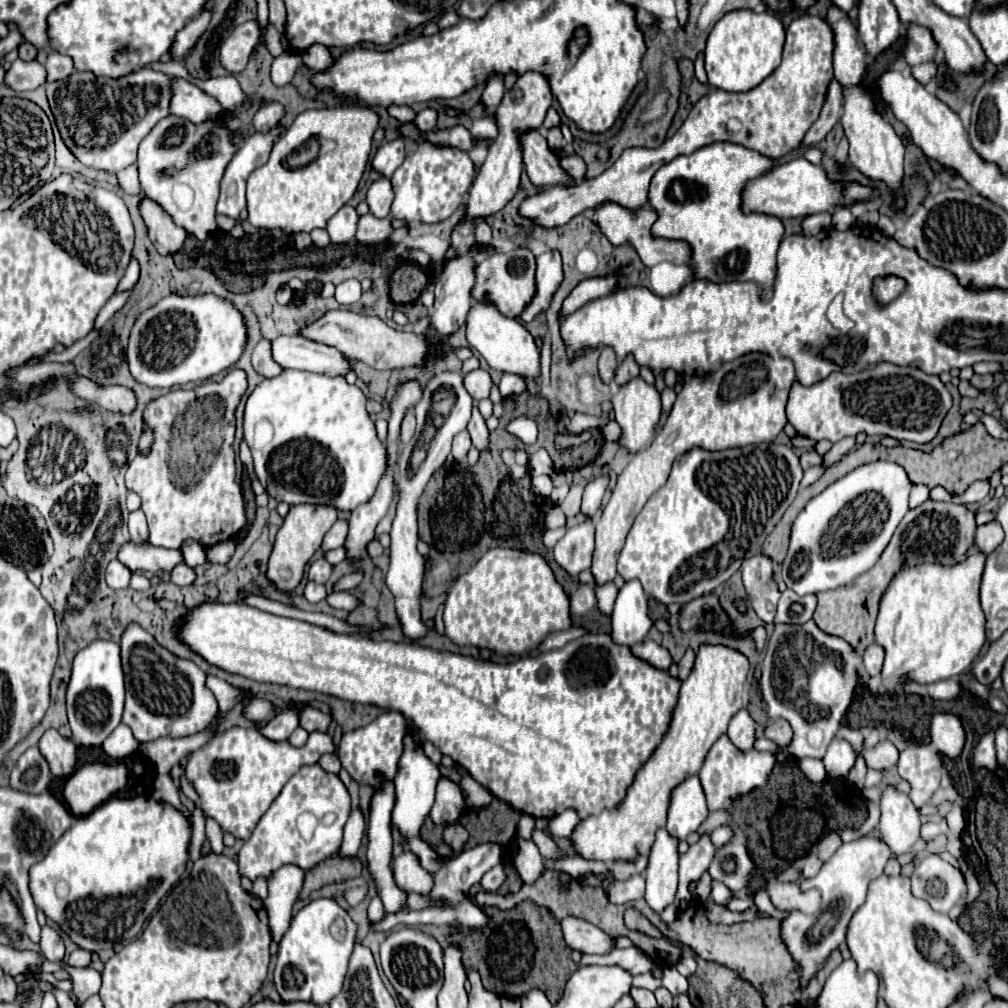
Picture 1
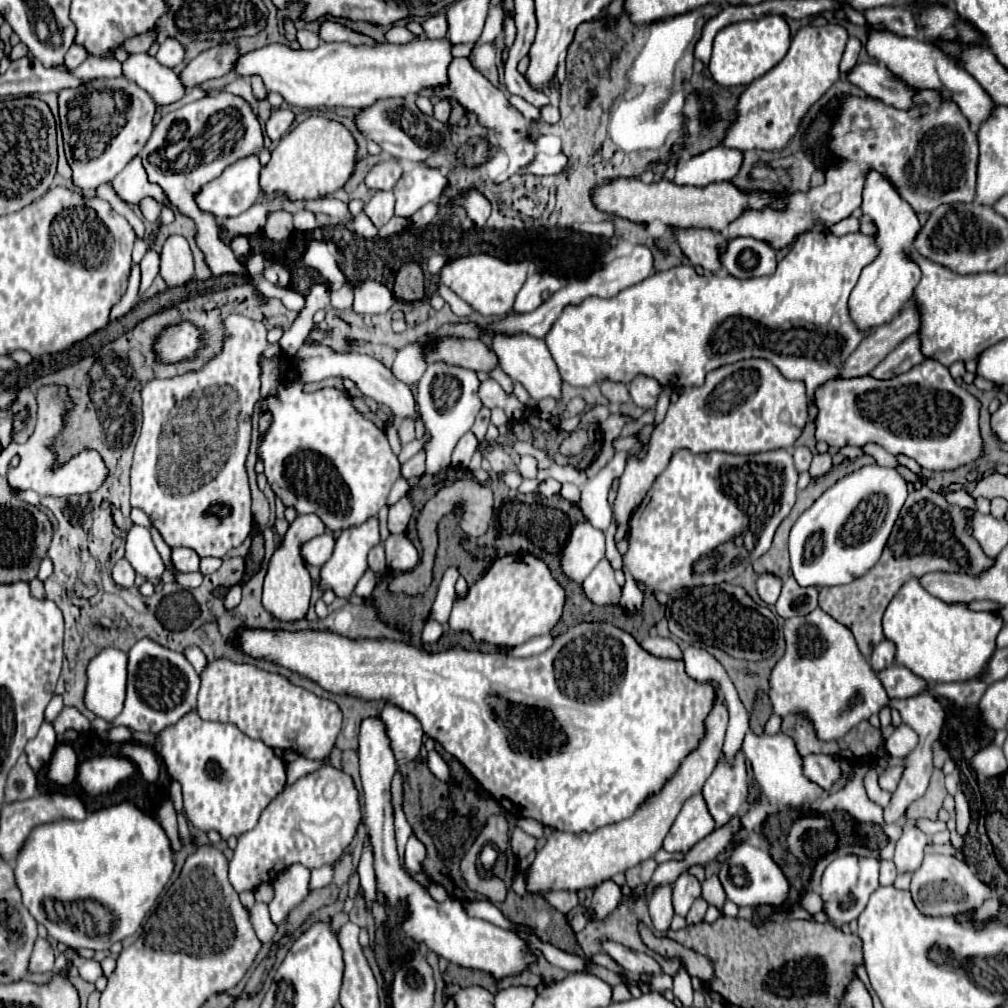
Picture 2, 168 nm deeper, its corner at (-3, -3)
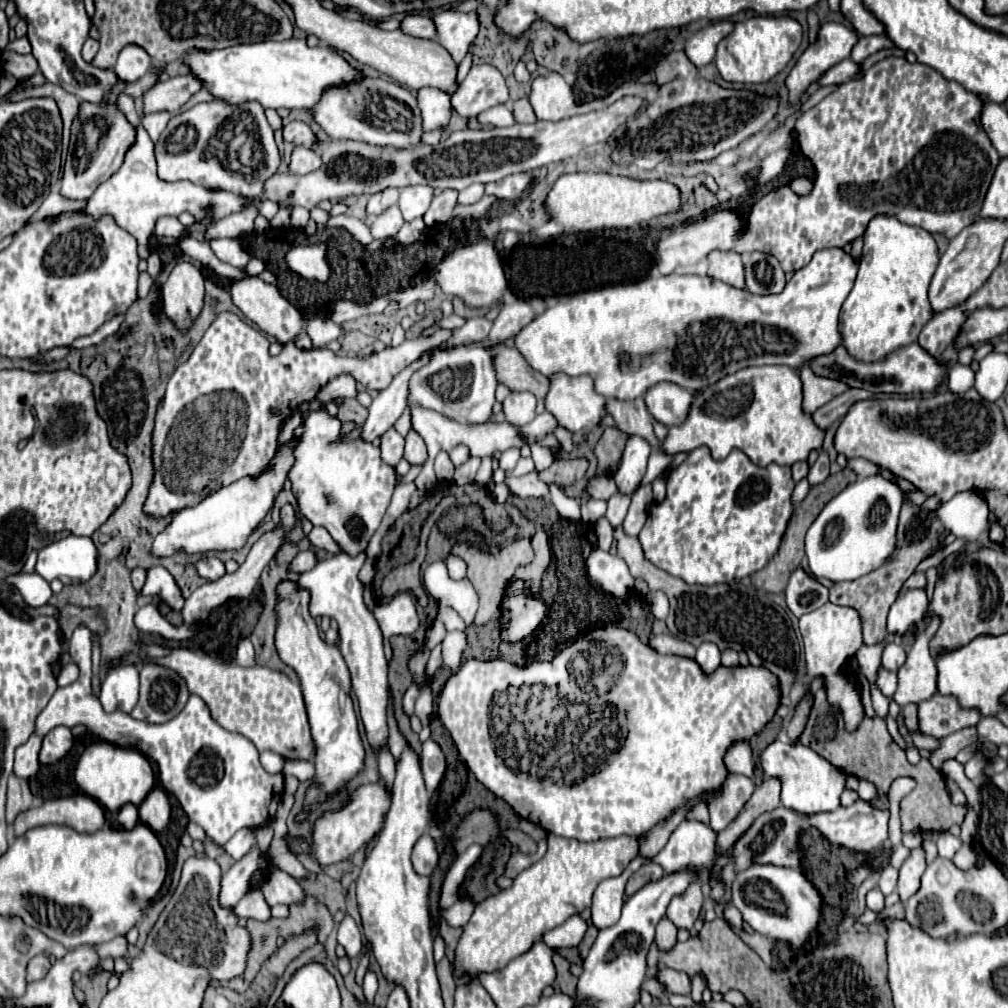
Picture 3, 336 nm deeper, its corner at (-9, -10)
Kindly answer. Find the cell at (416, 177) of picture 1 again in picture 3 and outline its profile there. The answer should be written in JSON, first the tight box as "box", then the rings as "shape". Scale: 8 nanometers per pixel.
{"box":[399,185,433,221],"shape":[[[429,185],[403,187],[399,197],[399,209],[403,213],[403,219],[413,221],[417,217],[423,217],[425,211],[429,209],[431,197],[433,197],[433,189]]]}

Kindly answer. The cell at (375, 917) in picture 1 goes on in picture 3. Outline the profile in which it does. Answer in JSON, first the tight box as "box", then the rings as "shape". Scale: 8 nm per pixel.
{"box":[362,969,378,1005],"shape":[[[369,969],[367,970],[363,980],[362,988],[366,998],[366,1003],[369,1005],[372,1004],[375,994],[378,990],[378,978],[373,971]]]}

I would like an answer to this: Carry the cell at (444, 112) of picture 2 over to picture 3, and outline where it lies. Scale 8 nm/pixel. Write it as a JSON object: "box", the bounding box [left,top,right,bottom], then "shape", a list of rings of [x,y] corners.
{"box":[453,65,509,117],"shape":[[[493,65],[471,67],[457,93],[453,93],[453,109],[463,117],[477,117],[489,107],[509,101],[509,91],[503,75]]]}

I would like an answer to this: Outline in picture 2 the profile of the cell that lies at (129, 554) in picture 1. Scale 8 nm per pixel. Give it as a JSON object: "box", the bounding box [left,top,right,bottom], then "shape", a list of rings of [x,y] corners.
{"box":[171,548,199,572],"shape":[[[173,548],[171,564],[177,572],[197,572],[199,570],[199,556],[191,548]]]}

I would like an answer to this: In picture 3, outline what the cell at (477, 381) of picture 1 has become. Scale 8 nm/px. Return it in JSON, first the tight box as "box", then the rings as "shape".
{"box":[503,391,535,425],"shape":[[[513,391],[505,401],[503,401],[503,411],[509,423],[513,425],[527,425],[535,417],[535,395],[533,393],[519,393]]]}

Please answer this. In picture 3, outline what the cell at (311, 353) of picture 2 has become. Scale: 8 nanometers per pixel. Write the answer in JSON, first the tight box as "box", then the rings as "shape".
{"box":[411,405,559,492],"shape":[[[413,405],[413,407],[411,407],[411,423],[413,423],[413,429],[415,429],[415,431],[423,437],[423,441],[427,443],[428,459],[414,481],[418,489],[426,492],[432,490],[438,484],[433,464],[435,455],[437,455],[439,451],[451,451],[451,449],[457,447],[457,445],[467,445],[467,447],[471,449],[471,455],[473,455],[473,457],[491,457],[495,451],[501,451],[501,453],[503,453],[503,451],[507,451],[507,449],[511,449],[511,447],[521,449],[523,445],[531,445],[531,443],[535,443],[535,441],[543,439],[545,435],[555,433],[555,429],[559,427],[557,419],[555,419],[549,411],[543,411],[543,413],[535,415],[535,419],[533,419],[529,425],[523,425],[523,427],[509,425],[509,421],[497,423],[495,419],[485,421],[485,425],[457,425],[457,421],[449,421],[447,417],[435,413],[435,411],[431,411],[431,409],[423,409],[423,407],[419,407],[419,405]]]}

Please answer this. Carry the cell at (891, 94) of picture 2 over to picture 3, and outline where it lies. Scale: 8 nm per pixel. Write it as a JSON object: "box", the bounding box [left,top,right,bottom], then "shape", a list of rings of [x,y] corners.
{"box":[819,59,861,85],"shape":[[[851,59],[839,61],[837,65],[833,65],[831,69],[827,69],[821,77],[819,77],[819,85],[841,85],[853,77],[861,77],[859,73],[859,65],[853,63]]]}

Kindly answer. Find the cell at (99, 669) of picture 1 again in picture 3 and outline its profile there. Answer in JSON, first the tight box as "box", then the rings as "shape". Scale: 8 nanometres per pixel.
{"box":[99,667,139,713],"shape":[[[117,667],[107,673],[101,685],[99,701],[107,713],[123,711],[131,713],[139,699],[139,669],[129,667]]]}

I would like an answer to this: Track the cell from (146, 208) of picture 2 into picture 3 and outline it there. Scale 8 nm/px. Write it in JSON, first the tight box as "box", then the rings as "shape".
{"box":[155,217,185,237],"shape":[[[161,217],[157,221],[155,233],[161,237],[179,237],[185,233],[185,227],[175,219],[175,217]]]}

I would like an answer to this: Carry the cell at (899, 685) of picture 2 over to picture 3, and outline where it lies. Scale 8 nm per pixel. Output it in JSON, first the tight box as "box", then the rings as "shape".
{"box":[875,667,897,697],"shape":[[[879,667],[875,685],[881,689],[881,693],[883,693],[885,697],[893,697],[893,693],[895,693],[895,689],[897,689],[897,675],[895,675],[893,671],[887,671],[887,669]]]}

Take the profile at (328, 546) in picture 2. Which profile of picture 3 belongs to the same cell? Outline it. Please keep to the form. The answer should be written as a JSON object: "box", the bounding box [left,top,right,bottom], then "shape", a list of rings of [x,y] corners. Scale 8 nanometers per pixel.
{"box":[287,551,315,573],"shape":[[[299,551],[295,555],[295,559],[287,565],[287,569],[293,571],[293,573],[305,573],[313,567],[315,567],[315,555],[311,551]]]}

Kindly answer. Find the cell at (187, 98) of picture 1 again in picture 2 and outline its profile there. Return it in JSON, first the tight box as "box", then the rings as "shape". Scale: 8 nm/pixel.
{"box":[123,54,187,106],"shape":[[[131,54],[123,64],[123,76],[145,88],[159,106],[179,102],[187,94],[187,86],[179,82],[179,76],[147,54]]]}

